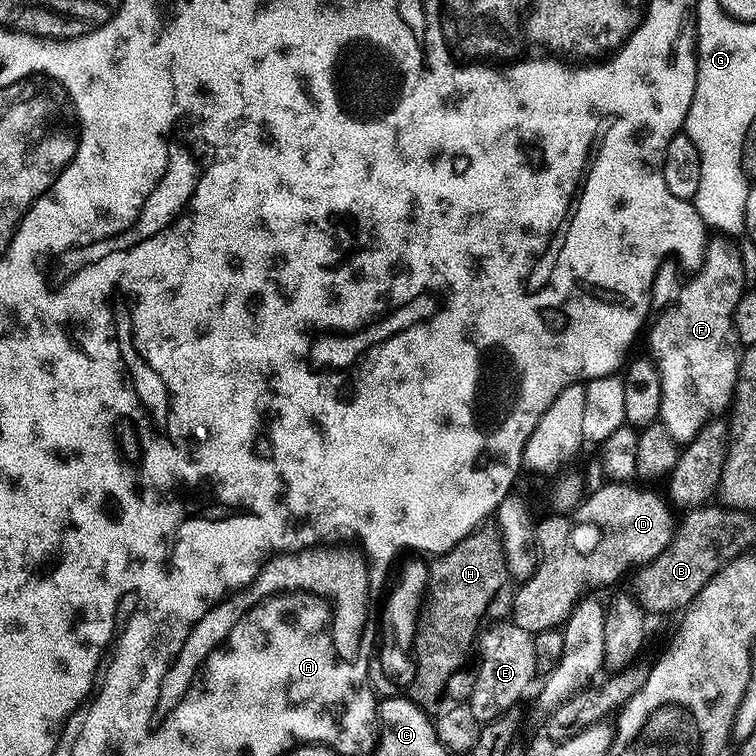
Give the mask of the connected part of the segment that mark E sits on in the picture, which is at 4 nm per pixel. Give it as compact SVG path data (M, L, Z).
M510 620L486 628L487 626L481 631L482 638L480 636L478 640L481 660L468 698L471 713L481 722L496 720L509 713L538 672L534 658L533 633L522 630Z

